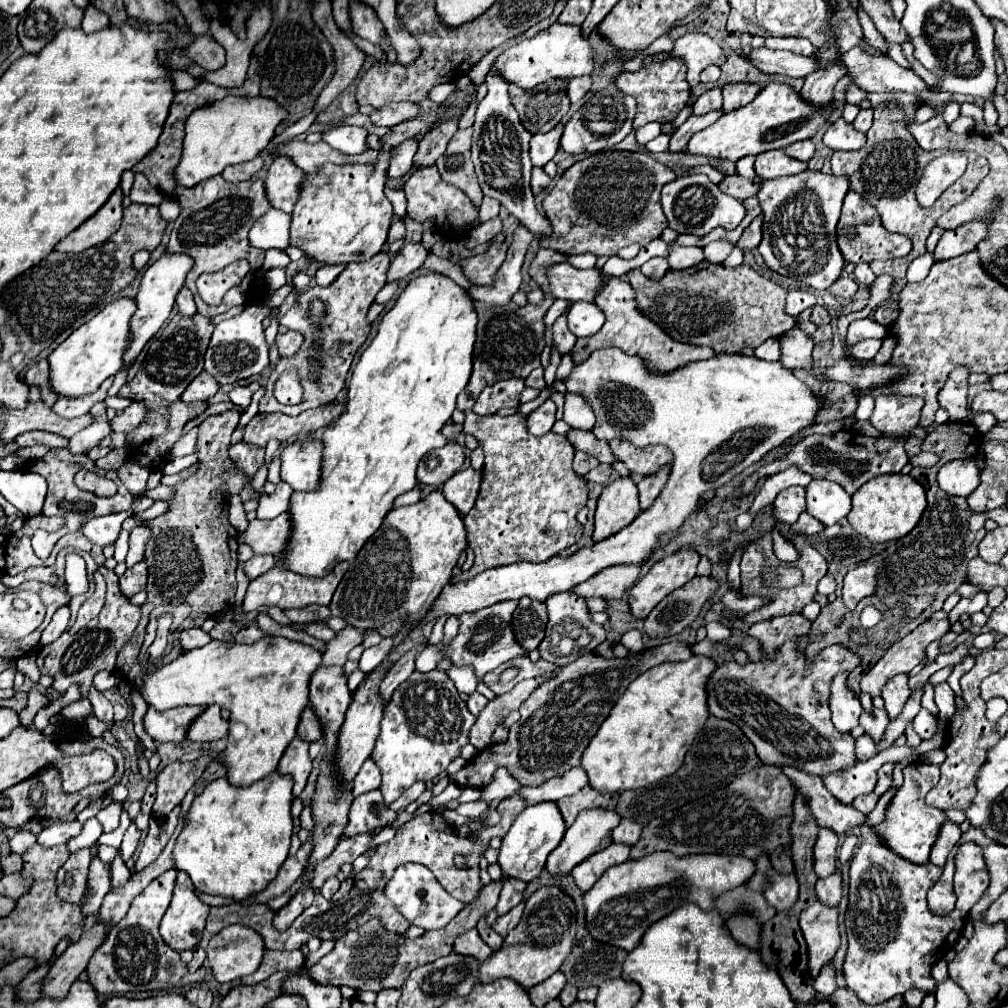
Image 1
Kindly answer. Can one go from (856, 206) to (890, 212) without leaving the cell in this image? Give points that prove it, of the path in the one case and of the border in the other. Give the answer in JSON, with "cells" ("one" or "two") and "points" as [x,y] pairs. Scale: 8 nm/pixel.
{"cells":"two","points":[[850,190],[860,194],[861,198],[865,199],[865,202],[868,202],[875,208],[879,213],[885,230],[907,236],[911,246]]}

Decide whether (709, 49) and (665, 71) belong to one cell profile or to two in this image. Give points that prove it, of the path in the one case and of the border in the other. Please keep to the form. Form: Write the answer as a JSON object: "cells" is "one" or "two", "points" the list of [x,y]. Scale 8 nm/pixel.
{"cells":"two","points":[[655,61],[666,62],[671,58],[680,58],[681,60],[683,60],[685,66],[687,67],[686,79],[689,82],[689,84],[692,85]]}

